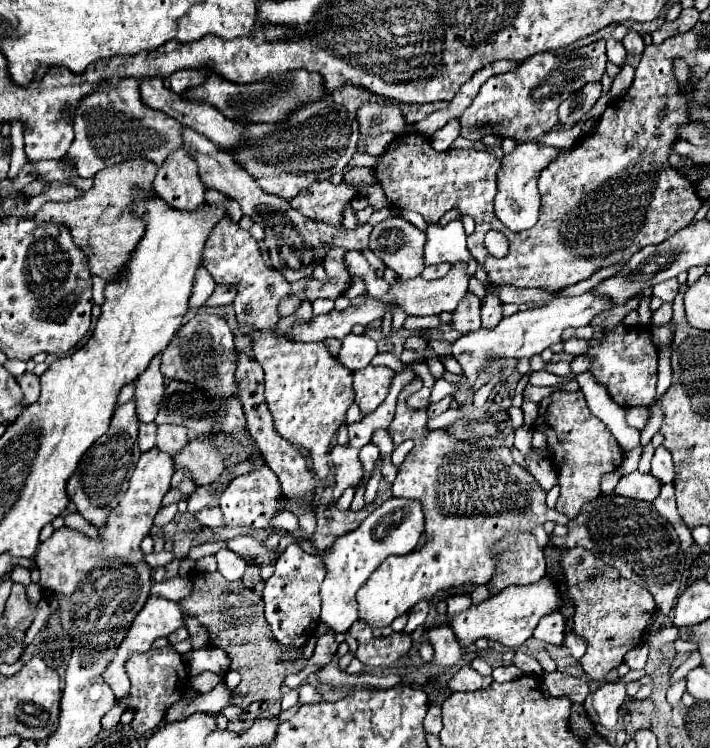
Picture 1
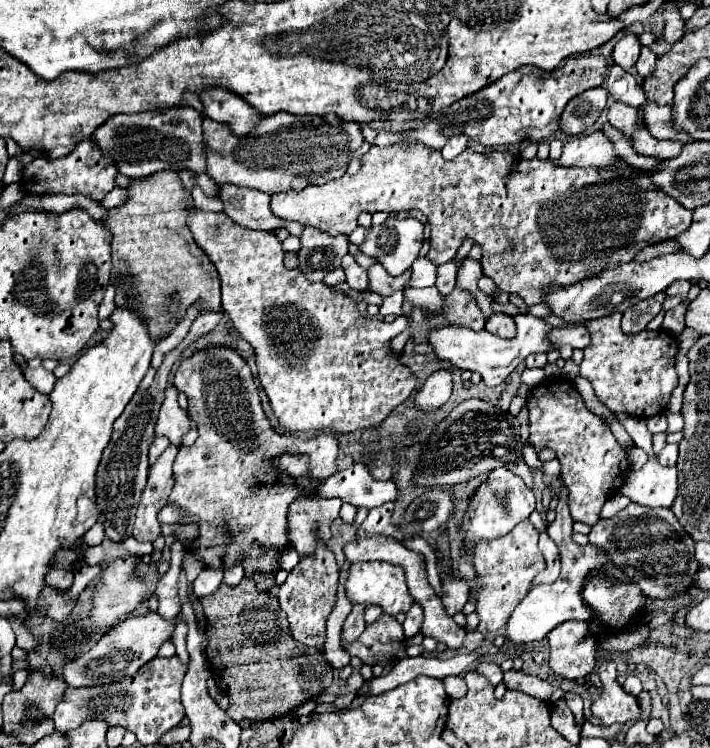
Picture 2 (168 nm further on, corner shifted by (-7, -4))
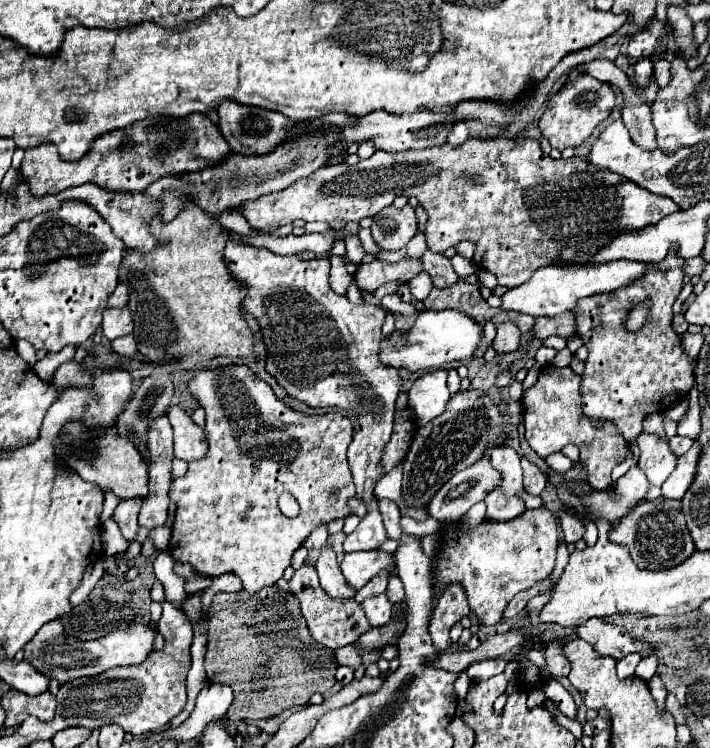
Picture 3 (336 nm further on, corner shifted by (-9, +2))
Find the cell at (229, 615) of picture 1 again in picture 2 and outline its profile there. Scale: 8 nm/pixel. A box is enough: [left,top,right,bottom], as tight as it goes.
[199,577,333,723]

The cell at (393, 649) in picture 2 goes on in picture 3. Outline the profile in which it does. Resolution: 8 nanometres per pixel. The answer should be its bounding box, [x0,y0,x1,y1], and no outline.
[289,563,371,649]

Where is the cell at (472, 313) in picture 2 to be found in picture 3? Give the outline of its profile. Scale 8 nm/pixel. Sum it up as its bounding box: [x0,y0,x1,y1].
[423,281,533,333]

